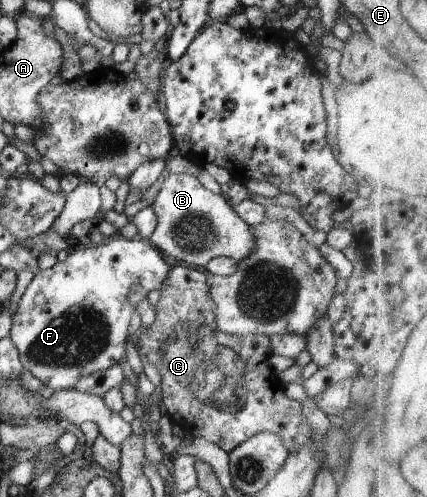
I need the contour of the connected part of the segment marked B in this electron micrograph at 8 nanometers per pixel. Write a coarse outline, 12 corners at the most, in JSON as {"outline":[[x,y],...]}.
{"outline":[[170,174],[155,189],[148,239],[205,267],[255,247],[223,194]]}

